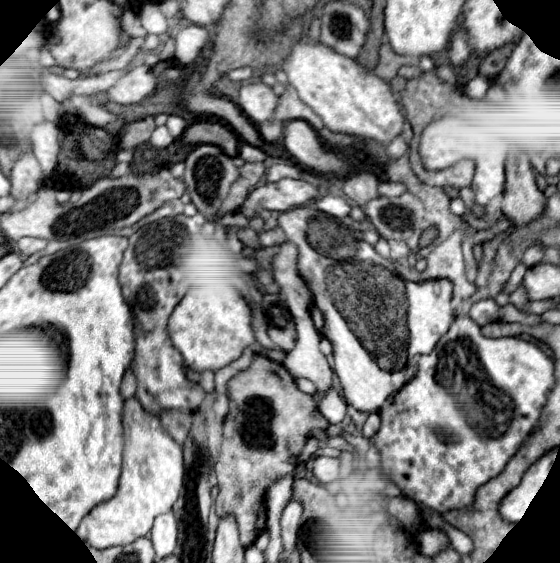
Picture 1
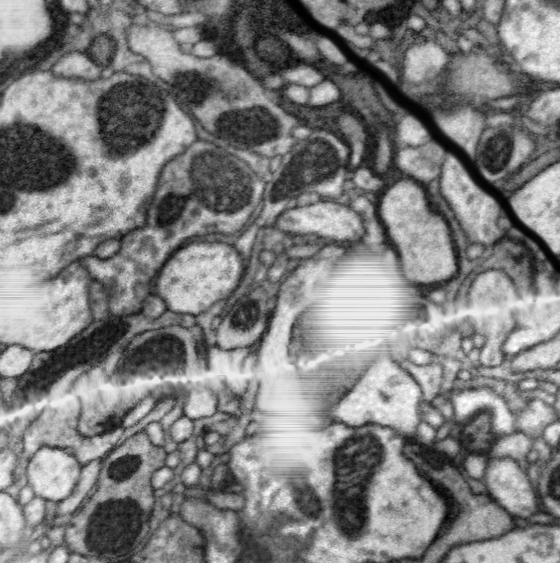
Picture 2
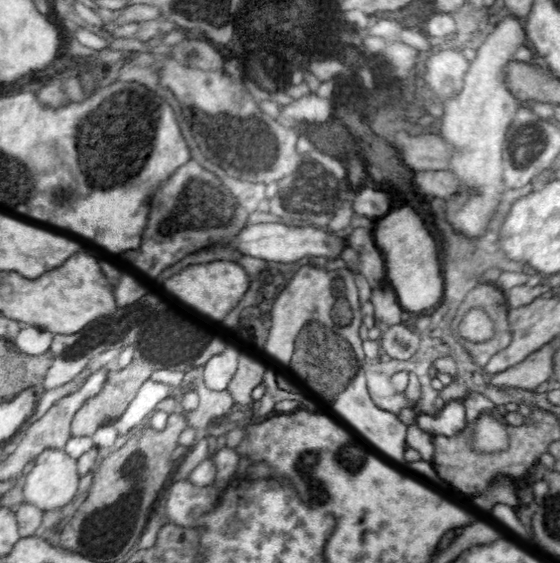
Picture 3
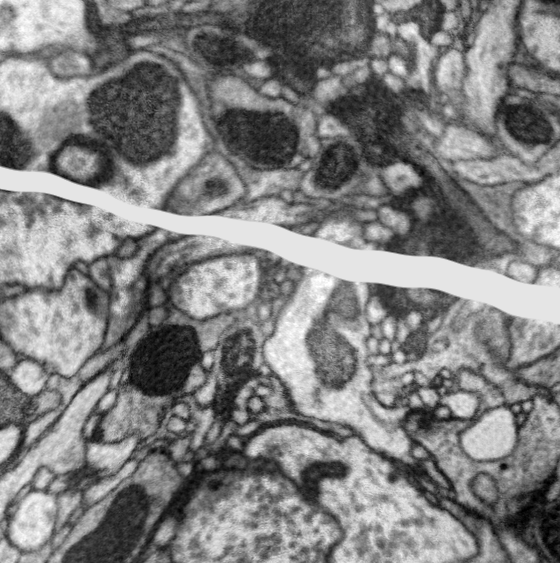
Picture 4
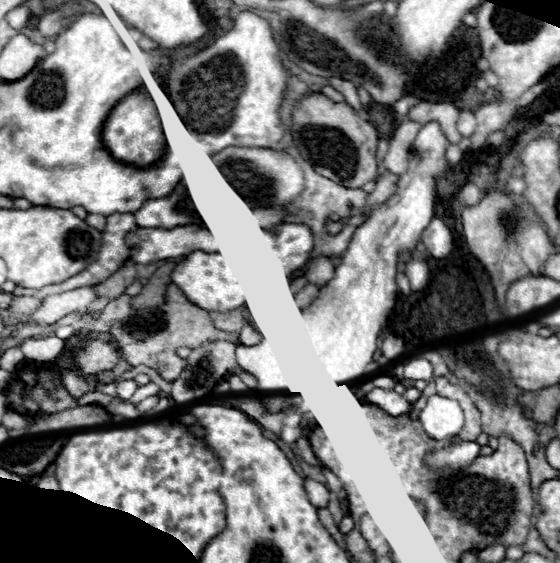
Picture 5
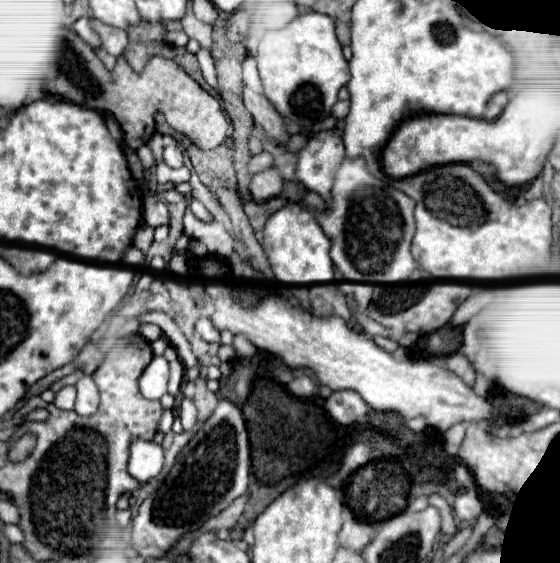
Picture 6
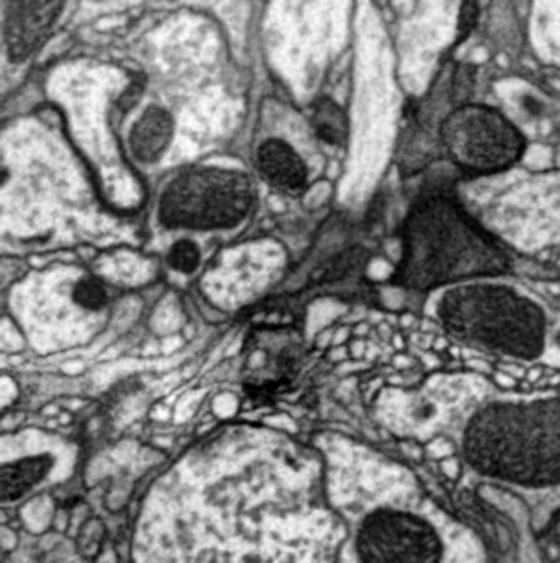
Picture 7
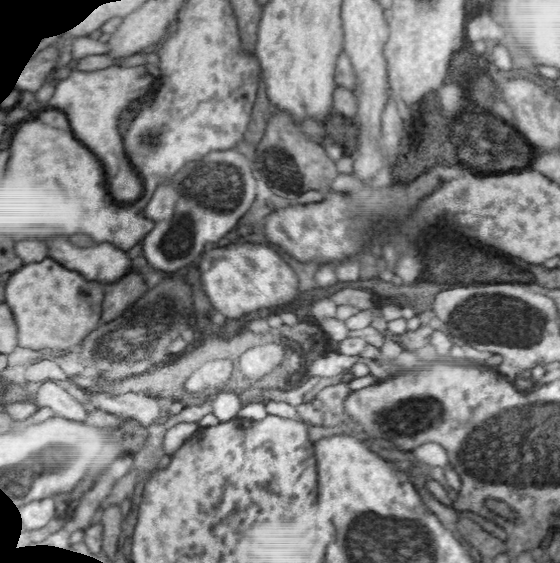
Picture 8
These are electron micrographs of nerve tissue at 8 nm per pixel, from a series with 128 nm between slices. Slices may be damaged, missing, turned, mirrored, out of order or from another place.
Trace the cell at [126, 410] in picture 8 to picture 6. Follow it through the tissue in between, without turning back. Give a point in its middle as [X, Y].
[172, 156]

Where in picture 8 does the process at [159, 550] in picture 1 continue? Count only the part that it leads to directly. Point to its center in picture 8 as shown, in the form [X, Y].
[1, 334]

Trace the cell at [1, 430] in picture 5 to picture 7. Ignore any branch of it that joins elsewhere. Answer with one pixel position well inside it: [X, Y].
[79, 514]

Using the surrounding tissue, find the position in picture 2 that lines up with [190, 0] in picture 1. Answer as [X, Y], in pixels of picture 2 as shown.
[407, 38]

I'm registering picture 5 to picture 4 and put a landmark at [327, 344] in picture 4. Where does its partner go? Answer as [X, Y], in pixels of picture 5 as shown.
[330, 346]

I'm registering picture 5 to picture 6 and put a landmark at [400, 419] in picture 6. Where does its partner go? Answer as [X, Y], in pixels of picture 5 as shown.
[455, 187]

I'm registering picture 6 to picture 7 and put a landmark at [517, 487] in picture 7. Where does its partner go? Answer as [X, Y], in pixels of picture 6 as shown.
[29, 461]

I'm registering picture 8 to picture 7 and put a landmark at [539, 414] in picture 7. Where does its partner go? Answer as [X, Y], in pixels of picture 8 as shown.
[543, 415]

